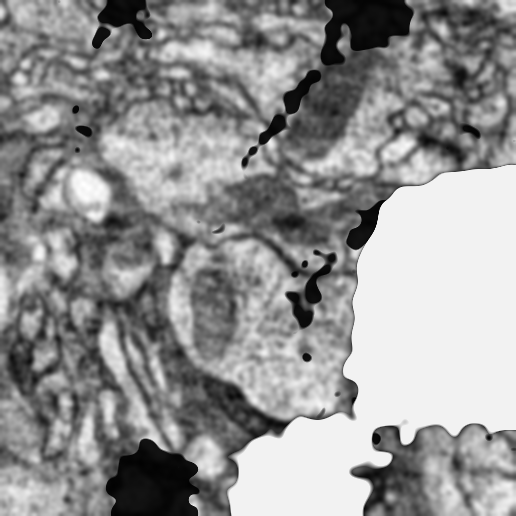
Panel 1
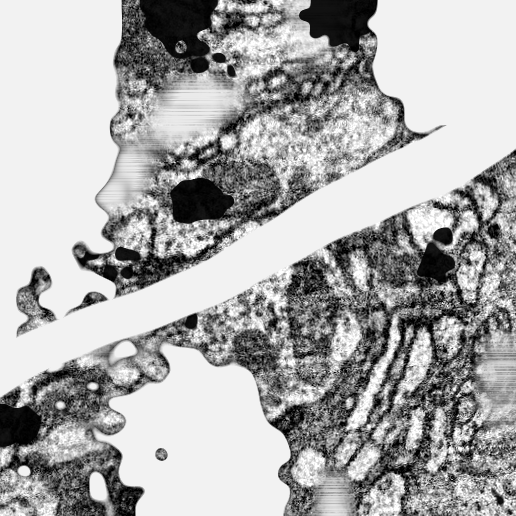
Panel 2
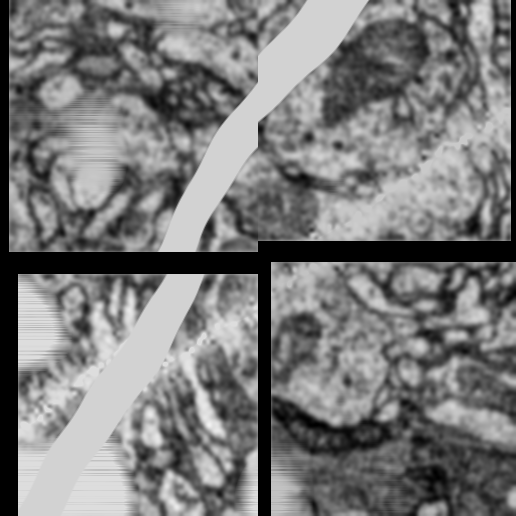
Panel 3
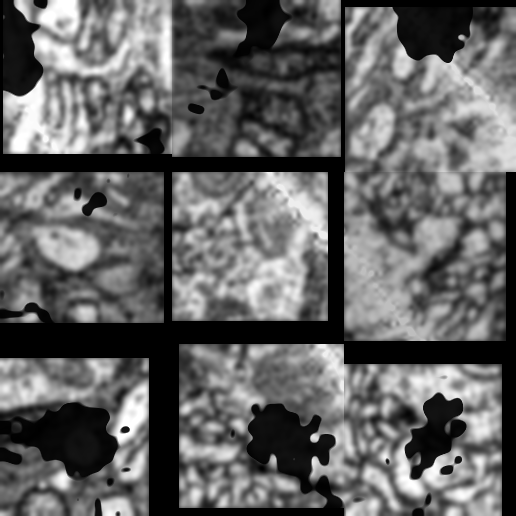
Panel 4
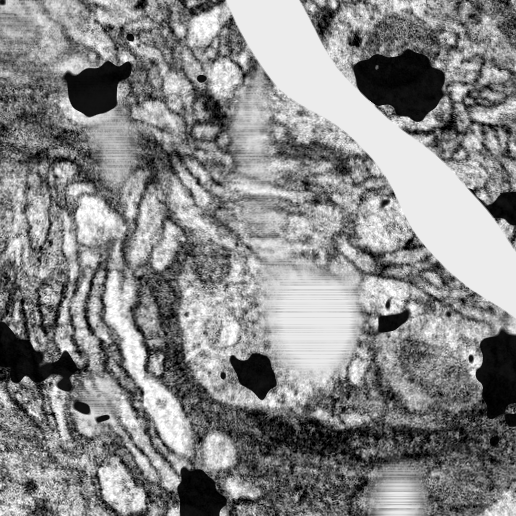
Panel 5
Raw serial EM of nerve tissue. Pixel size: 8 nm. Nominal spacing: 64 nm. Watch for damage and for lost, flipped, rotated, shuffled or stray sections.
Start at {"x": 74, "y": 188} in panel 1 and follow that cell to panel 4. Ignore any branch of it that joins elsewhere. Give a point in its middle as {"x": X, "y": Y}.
{"x": 61, "y": 14}

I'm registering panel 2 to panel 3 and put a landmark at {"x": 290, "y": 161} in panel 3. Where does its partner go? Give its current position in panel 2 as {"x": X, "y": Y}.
{"x": 221, "y": 139}

